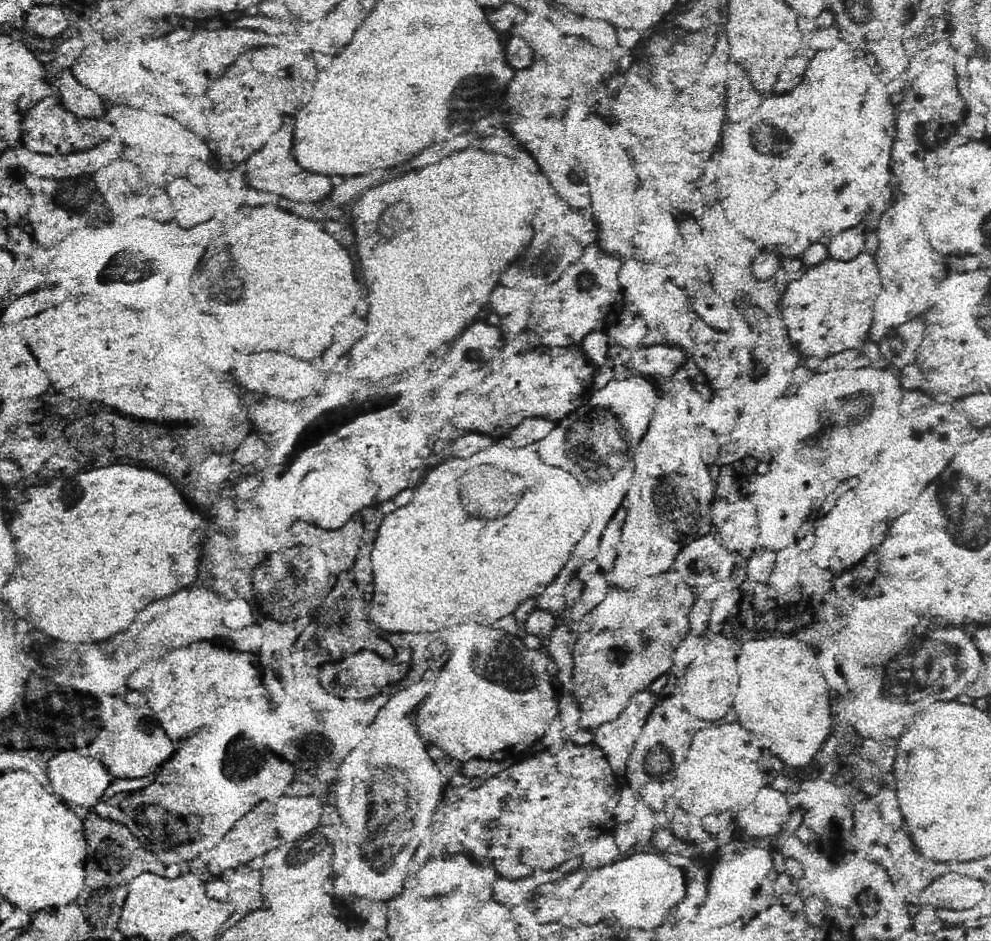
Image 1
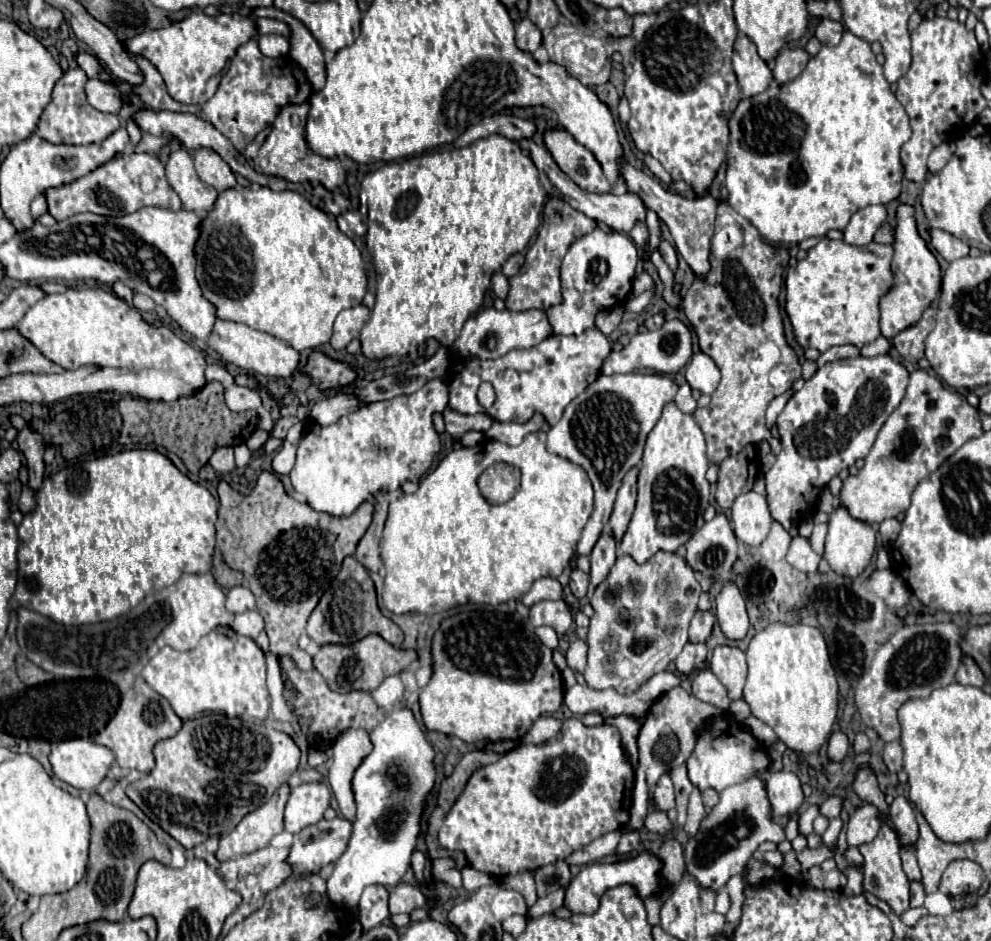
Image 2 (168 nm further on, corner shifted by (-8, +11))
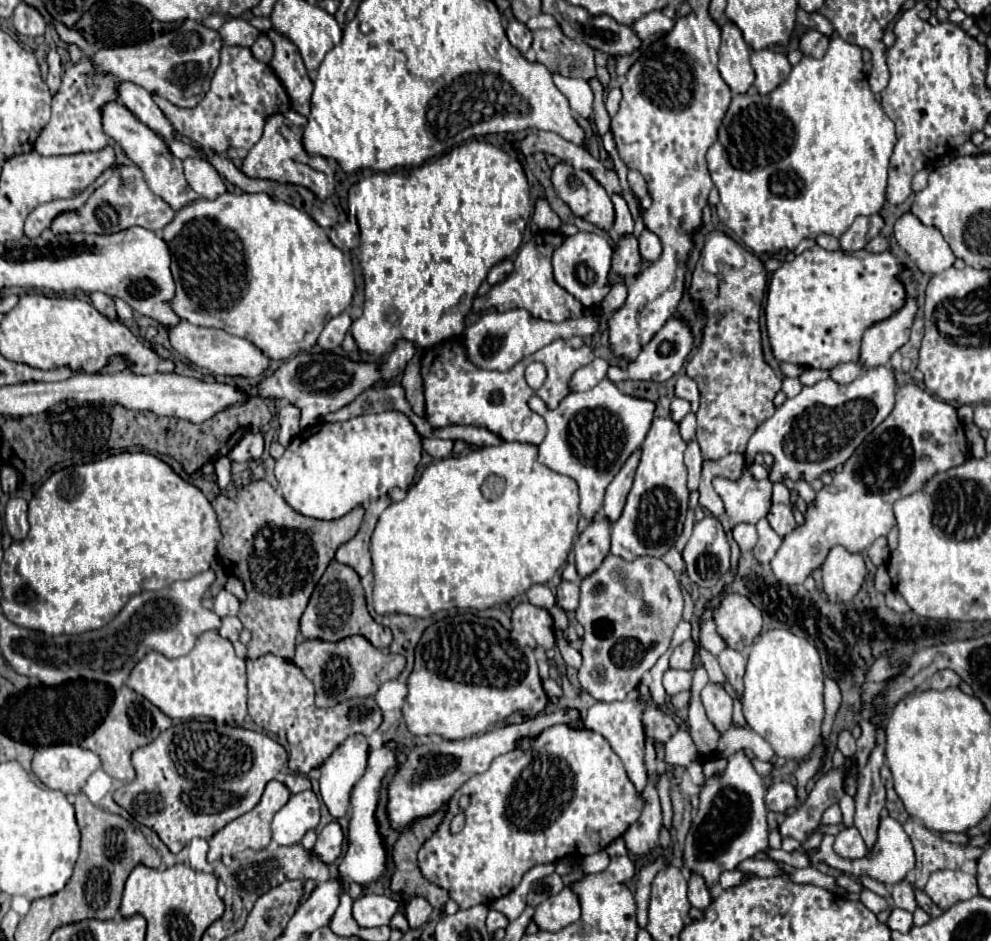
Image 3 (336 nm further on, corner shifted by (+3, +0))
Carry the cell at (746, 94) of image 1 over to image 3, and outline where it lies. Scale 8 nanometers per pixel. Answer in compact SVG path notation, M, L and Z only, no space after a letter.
M733 23L721 27L721 49L719 49L719 71L725 83L735 93L745 93L753 81L755 73L749 63L749 47L743 41L741 31Z

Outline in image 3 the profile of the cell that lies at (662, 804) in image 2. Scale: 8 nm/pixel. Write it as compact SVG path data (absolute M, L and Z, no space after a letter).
M649 783L643 791L645 809L641 817L623 833L627 851L633 855L645 855L659 845L659 829L661 829L661 805L657 789Z

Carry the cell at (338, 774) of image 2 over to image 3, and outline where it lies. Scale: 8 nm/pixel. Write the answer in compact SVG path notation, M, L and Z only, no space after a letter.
M355 733L347 737L321 765L319 779L321 797L335 819L341 819L347 813L351 791L365 773L367 757L369 757L367 739Z

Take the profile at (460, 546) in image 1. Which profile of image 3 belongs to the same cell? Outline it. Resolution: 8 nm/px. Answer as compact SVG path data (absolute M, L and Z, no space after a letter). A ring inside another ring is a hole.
M503 443L499 447L481 447L463 457L431 463L421 473L421 479L409 487L407 497L399 503L391 503L381 513L371 535L375 611L379 615L405 613L413 617L431 617L451 607L489 609L525 593L535 583L547 583L567 561L577 535L579 503L577 483L541 465L535 445ZM483 473L505 477L507 489L501 497L483 497Z

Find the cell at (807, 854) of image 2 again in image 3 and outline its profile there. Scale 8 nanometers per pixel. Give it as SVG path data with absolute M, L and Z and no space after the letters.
M885 817L881 819L879 823L879 837L877 837L877 843L873 845L873 849L863 857L863 859L843 859L839 857L835 851L833 851L833 841L831 841L831 835L825 835L823 841L821 841L821 847L817 849L815 855L811 855L811 863L817 865L819 861L825 861L829 867L833 869L839 869L841 873L847 873L847 875L853 875L853 877L871 877L883 885L895 885L899 881L903 881L907 877L907 873L915 867L915 855L913 855L913 845L909 843L909 837L907 833L903 831L903 825L891 817Z

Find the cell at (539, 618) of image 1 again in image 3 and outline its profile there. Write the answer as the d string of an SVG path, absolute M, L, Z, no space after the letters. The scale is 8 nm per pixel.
M519 603L511 613L511 625L517 633L529 633L537 649L553 649L555 647L555 633L553 633L553 619L547 609L535 607L531 603Z

